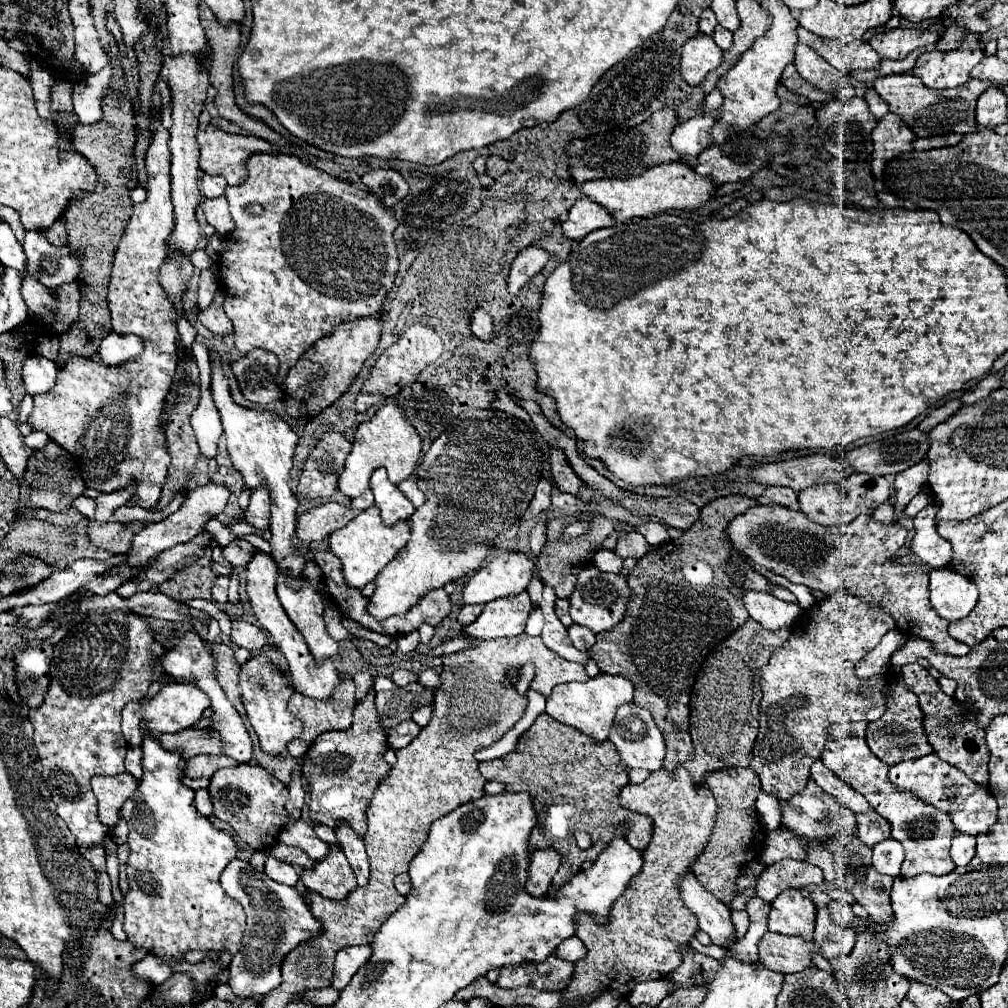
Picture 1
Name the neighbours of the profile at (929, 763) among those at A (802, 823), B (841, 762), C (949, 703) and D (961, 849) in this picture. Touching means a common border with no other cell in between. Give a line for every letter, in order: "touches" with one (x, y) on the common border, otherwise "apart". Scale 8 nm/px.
A: apart
B: touches (922, 799)
C: touches (959, 769)
D: touches (967, 833)

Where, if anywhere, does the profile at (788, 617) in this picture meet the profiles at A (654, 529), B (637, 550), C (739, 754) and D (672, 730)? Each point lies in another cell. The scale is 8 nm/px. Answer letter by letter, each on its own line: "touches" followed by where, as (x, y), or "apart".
A: apart
B: apart
C: touches (767, 628)
D: touches (744, 595)

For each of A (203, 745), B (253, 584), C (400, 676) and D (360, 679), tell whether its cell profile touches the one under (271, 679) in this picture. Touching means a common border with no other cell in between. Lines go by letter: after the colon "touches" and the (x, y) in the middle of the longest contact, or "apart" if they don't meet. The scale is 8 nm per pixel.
A: apart
B: touches (287, 666)
C: apart
D: apart

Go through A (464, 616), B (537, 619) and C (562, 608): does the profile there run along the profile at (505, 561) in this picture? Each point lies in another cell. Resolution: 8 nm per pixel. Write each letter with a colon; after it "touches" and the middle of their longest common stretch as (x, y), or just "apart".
A: touches (474, 603)
B: apart
C: apart

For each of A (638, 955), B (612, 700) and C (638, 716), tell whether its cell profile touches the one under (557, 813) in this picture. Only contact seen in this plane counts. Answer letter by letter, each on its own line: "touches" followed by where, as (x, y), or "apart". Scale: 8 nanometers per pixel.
A: touches (637, 812)
B: touches (575, 728)
C: touches (618, 753)

